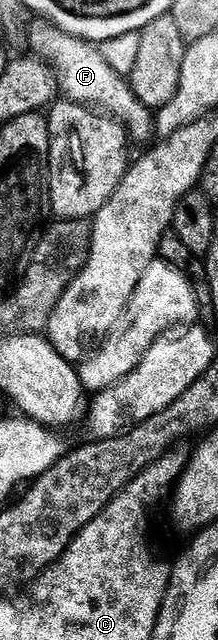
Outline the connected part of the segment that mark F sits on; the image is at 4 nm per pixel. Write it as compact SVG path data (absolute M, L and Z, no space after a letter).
M40 21L32 31L31 54L56 68L59 90L63 94L66 93L65 98L106 112L111 118L123 124L133 140L148 139L151 135L153 137L153 112L142 106L136 94L132 92L131 84L108 65L103 50L84 39L73 38L56 27L59 26L48 21Z

